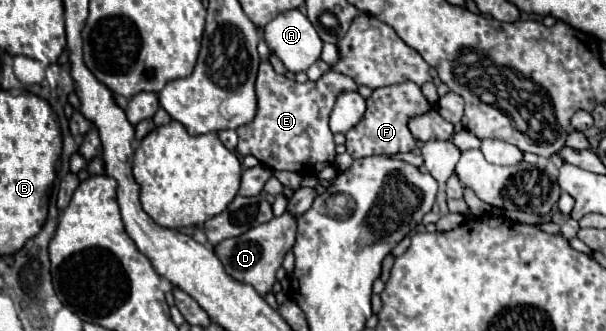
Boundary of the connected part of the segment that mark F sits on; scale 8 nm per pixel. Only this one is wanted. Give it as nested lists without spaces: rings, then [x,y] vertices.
[[[401,82],[395,86],[383,86],[373,90],[373,94],[367,98],[367,110],[363,118],[359,120],[359,126],[353,126],[345,138],[347,152],[353,158],[365,158],[365,156],[375,156],[375,154],[405,154],[413,152],[417,148],[417,140],[413,138],[409,130],[409,120],[421,114],[427,114],[435,110],[435,104],[431,104],[421,88],[415,82]]]

